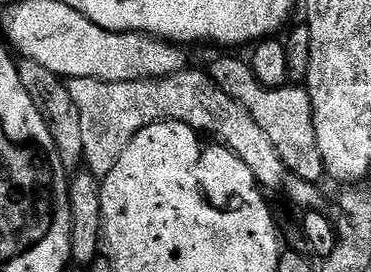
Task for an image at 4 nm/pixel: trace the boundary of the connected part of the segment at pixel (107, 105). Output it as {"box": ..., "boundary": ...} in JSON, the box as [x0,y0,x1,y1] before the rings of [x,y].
{"box":[67,68,320,208],"boundary":[[[188,68],[164,78],[146,78],[132,82],[102,82],[92,78],[72,78],[67,82],[69,96],[81,112],[81,137],[85,143],[83,161],[86,169],[97,179],[104,179],[113,172],[121,152],[149,124],[180,122],[193,128],[200,135],[212,134],[216,143],[222,144],[242,160],[245,168],[253,172],[255,181],[264,191],[284,188],[288,196],[302,208],[315,208],[319,203],[320,187],[306,182],[288,170],[277,156],[268,134],[254,122],[253,116],[233,96],[221,92],[210,73]]]}

